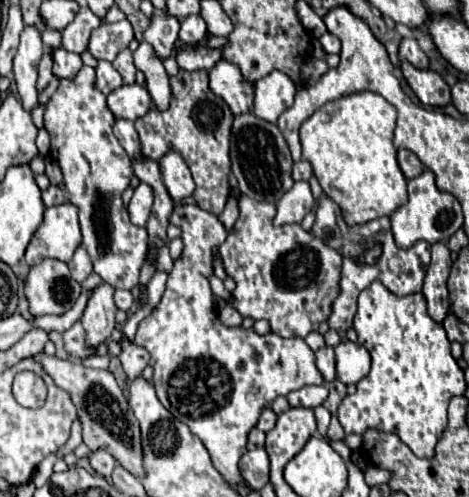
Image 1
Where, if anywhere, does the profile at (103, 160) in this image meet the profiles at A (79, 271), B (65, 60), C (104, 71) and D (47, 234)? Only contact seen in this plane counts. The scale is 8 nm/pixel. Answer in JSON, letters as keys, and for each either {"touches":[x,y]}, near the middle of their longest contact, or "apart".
{"A":{"touches":[88,255]},"B":{"touches":[75,75]},"C":{"touches":[93,83]},"D":{"touches":[77,219]}}

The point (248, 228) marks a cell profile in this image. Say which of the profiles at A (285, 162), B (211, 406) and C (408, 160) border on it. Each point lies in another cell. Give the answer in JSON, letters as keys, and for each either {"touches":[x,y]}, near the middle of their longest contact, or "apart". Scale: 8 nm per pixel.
{"A":{"touches":[255,199]},"B":{"touches":[286,337]},"C":"apart"}

